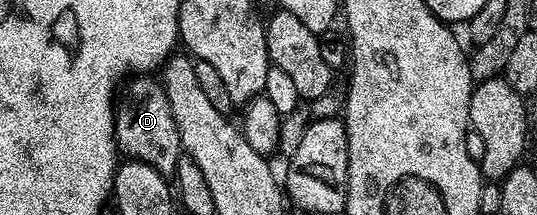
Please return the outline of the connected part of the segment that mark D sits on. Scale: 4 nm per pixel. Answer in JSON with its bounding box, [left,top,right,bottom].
[116,79,182,175]

